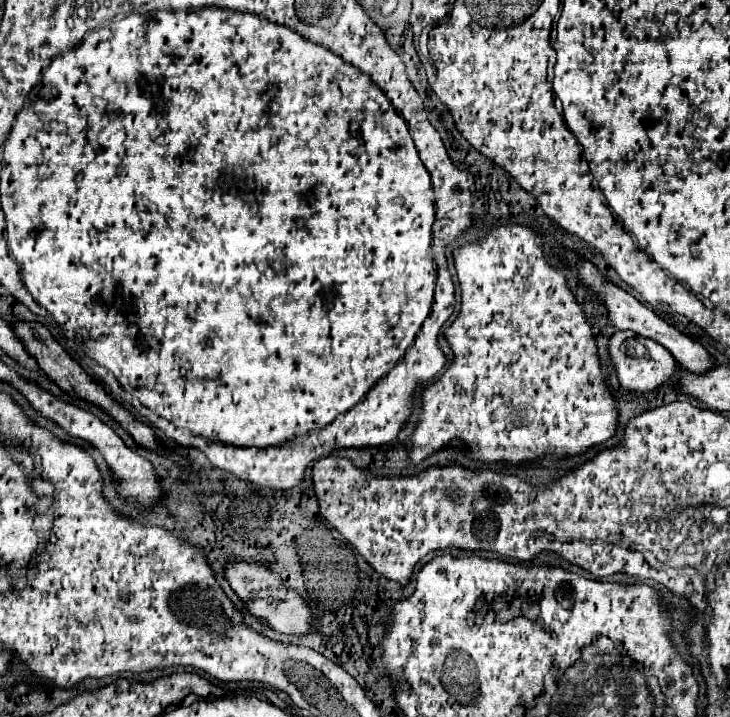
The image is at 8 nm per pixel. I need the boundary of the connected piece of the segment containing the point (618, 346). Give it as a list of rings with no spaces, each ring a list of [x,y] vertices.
[[[617,331],[609,339],[609,353],[611,353],[613,365],[617,369],[621,387],[625,387],[625,389],[633,389],[633,391],[641,391],[641,393],[653,391],[653,389],[669,383],[673,379],[673,375],[677,373],[677,361],[663,345],[659,345],[653,339],[645,339],[633,331]]]

